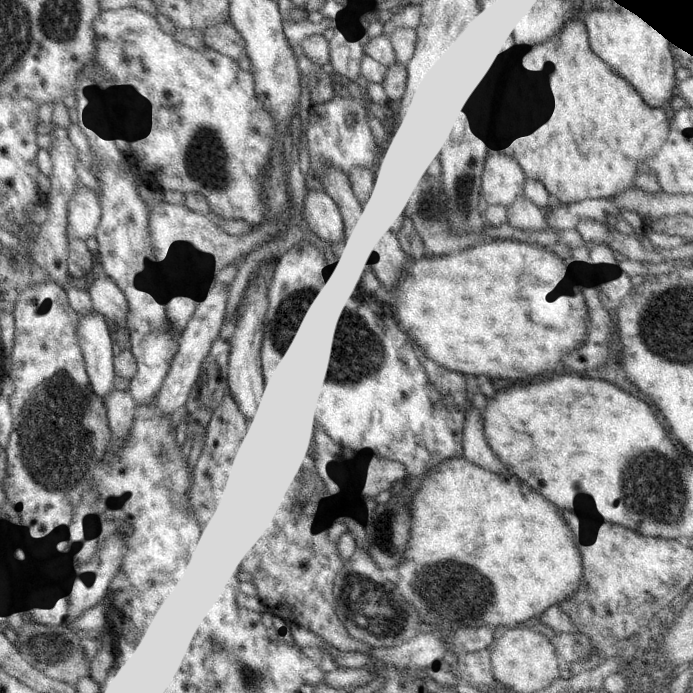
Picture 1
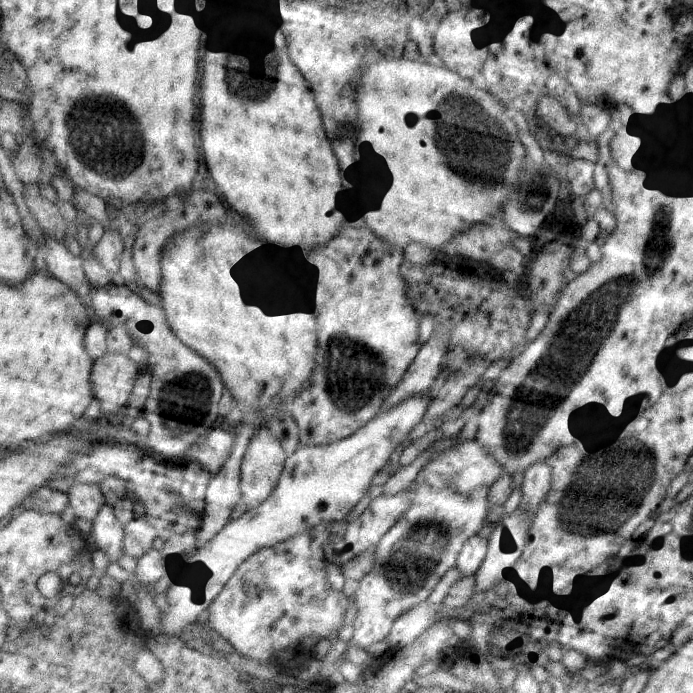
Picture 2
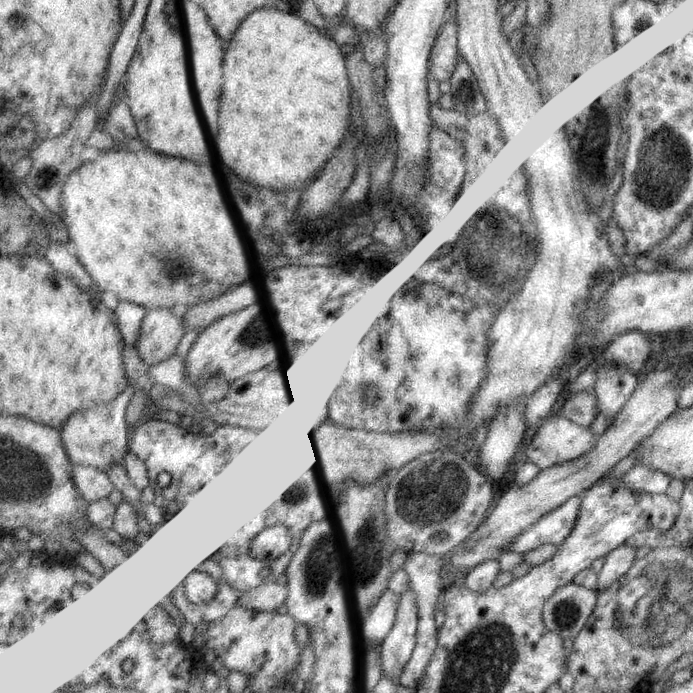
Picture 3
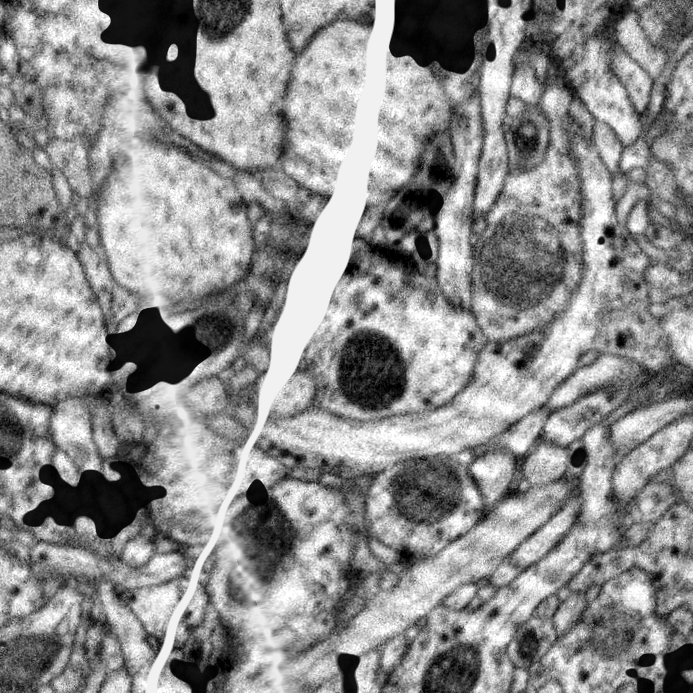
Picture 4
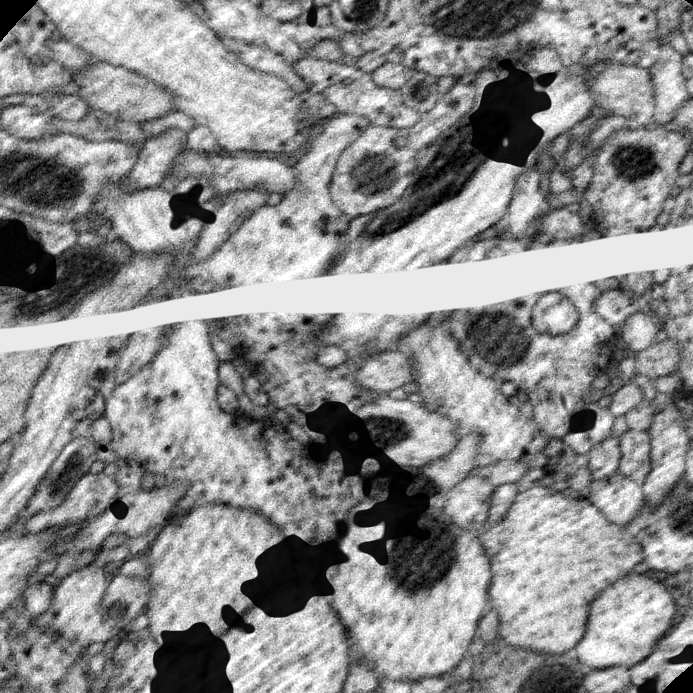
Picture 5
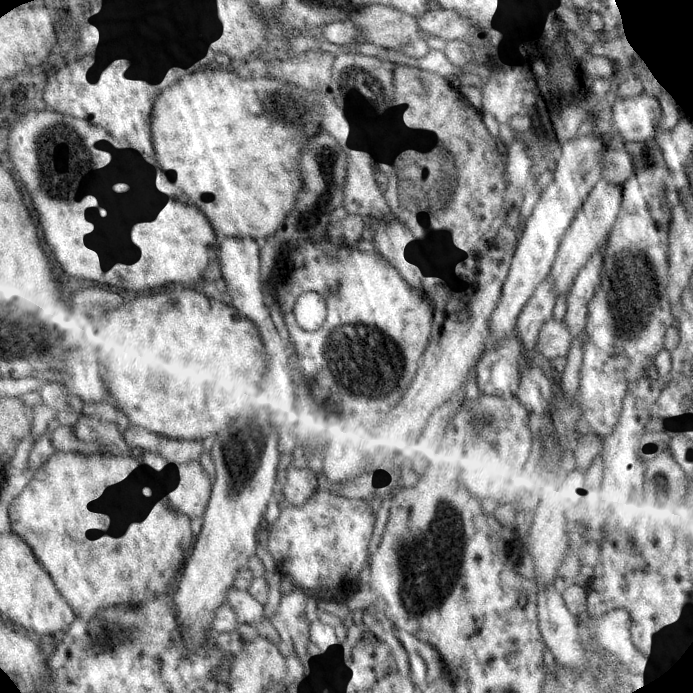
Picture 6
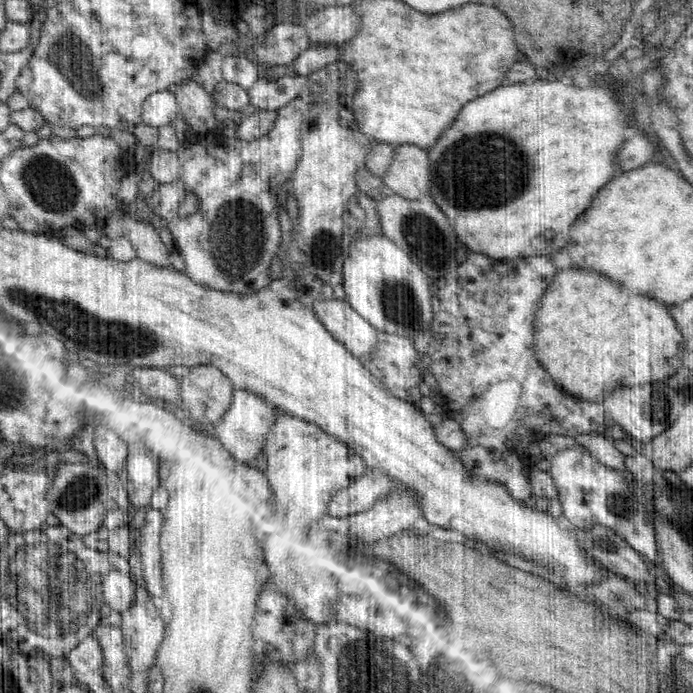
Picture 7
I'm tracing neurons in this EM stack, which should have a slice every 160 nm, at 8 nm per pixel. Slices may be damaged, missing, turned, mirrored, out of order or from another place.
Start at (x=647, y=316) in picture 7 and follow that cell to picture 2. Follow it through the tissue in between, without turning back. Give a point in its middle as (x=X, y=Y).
(x=435, y=155)

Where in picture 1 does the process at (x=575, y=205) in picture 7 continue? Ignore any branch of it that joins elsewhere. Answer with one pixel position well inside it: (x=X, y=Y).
(x=507, y=310)

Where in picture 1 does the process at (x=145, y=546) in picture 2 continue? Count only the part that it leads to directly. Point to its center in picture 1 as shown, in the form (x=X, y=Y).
(x=344, y=54)

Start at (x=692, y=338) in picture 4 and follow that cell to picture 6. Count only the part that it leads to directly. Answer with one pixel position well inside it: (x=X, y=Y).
(x=635, y=119)

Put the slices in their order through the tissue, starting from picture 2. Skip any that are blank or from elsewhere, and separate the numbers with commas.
2, 1, 6, 4, 3, 5, 7

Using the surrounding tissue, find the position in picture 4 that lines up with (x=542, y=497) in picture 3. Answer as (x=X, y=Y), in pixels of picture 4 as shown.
(x=530, y=511)

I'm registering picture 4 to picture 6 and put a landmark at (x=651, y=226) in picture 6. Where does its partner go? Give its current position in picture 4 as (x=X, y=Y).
(x=680, y=446)

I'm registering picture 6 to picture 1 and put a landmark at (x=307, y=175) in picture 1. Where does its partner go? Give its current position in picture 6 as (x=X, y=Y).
(x=362, y=521)

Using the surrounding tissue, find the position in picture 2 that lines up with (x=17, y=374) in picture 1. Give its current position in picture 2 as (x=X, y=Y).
(x=588, y=559)

